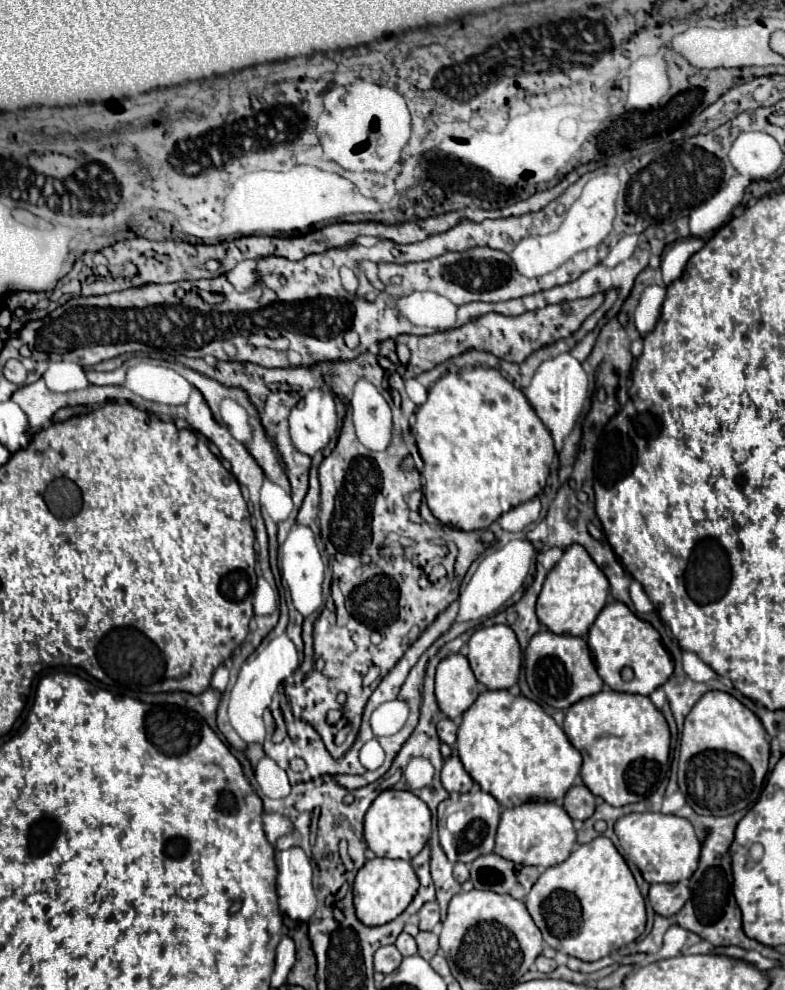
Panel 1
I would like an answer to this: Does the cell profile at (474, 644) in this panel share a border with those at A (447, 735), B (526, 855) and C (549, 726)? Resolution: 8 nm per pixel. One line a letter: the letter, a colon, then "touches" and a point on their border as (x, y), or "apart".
A: apart
B: apart
C: touches (497, 689)

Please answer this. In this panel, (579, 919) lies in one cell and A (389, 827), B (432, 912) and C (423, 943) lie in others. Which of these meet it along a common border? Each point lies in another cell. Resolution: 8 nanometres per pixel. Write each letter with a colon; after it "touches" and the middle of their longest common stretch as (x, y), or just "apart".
A: apart
B: apart
C: apart

